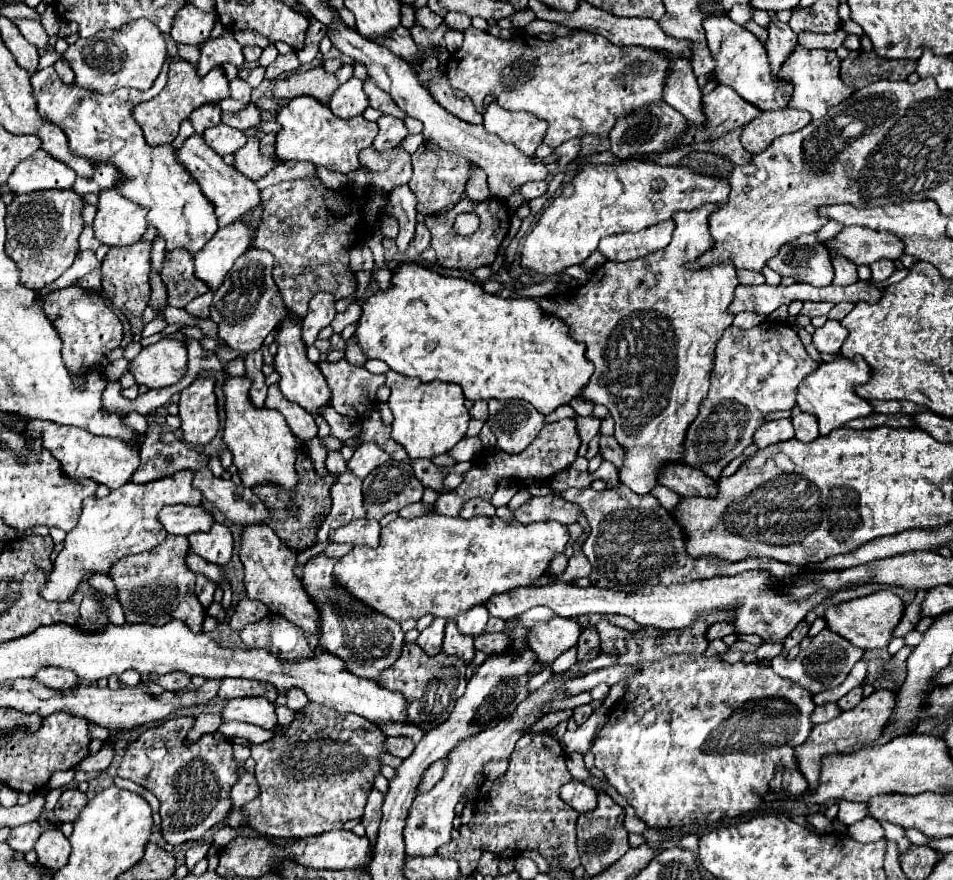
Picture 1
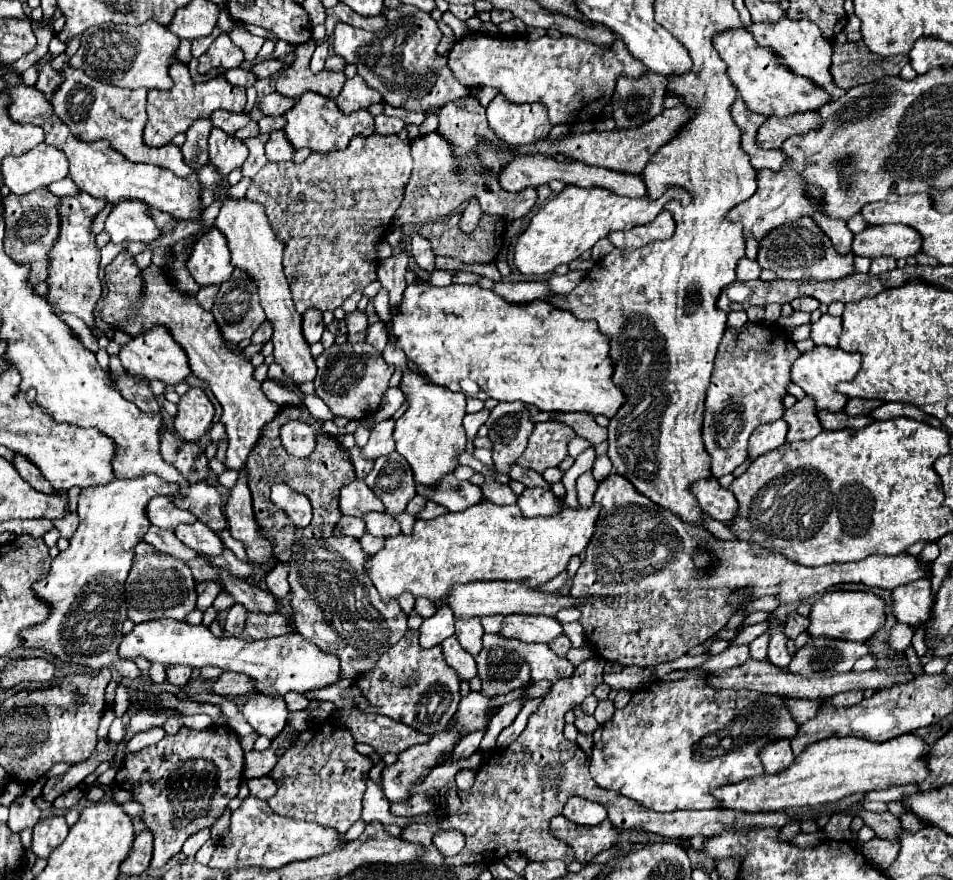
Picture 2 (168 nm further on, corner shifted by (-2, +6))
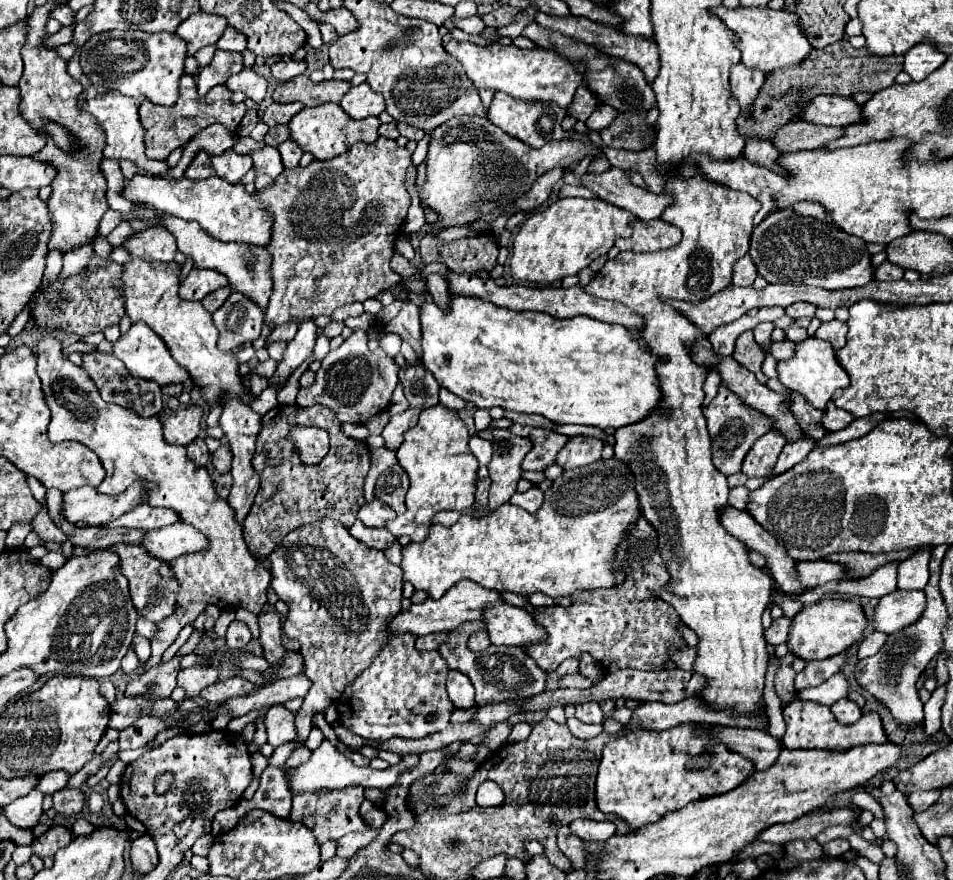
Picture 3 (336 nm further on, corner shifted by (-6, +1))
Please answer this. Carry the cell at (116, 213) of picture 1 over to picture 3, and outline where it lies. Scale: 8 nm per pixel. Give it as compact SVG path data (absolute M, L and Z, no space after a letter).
M150 227L146 231L136 233L126 241L124 247L130 255L136 255L148 261L170 263L174 261L174 255L176 255L176 241L162 227Z

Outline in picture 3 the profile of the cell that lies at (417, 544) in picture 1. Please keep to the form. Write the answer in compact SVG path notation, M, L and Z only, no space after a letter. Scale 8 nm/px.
M616 457L598 459L576 469L564 469L564 473L556 477L552 487L544 493L544 503L536 513L528 513L512 503L506 503L486 517L462 515L452 527L432 525L428 537L422 543L408 543L402 547L400 567L404 571L404 579L410 581L416 589L426 591L432 599L440 599L452 585L462 579L476 581L482 587L500 593L544 593L554 599L568 597L574 591L614 587L626 579L624 567L616 561L616 549L642 513L634 487L634 473Z

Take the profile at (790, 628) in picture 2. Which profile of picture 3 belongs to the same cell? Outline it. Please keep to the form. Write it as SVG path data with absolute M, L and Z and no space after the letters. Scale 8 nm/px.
M788 617L774 619L774 621L772 621L772 625L770 625L768 629L764 629L764 639L766 639L766 643L770 643L770 645L786 643L790 621L792 621L792 619L788 619Z

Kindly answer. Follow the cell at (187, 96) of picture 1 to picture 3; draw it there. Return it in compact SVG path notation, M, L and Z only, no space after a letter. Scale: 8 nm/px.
M184 75L180 79L180 97L172 107L162 107L162 105L154 105L148 101L142 101L140 105L140 123L144 125L144 143L146 143L146 155L150 159L158 159L164 161L174 149L184 147L196 133L200 133L204 127L220 123L224 125L228 131L236 131L244 113L246 113L246 105L244 103L232 103L230 101L232 93L224 87L224 85L216 85L214 89L210 89L210 93L206 97L198 95L194 77Z

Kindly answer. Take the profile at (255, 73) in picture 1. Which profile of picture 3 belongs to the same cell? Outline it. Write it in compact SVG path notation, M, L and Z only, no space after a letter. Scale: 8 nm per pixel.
M290 55L290 57L282 57L280 61L276 61L270 69L278 81L288 81L288 79L302 75L306 71L306 61L298 61Z

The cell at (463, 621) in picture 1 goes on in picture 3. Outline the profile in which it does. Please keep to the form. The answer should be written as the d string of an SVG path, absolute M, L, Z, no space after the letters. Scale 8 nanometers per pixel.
M476 631L468 639L468 647L472 651L484 651L488 645L490 645L490 639L488 639L488 633L486 631Z

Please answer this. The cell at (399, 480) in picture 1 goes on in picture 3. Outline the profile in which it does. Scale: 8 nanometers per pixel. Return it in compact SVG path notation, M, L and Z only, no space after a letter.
M394 465L390 469L386 469L378 481L376 481L376 499L384 501L386 505L390 505L396 513L404 513L406 511L406 497L408 491L408 475L404 475L404 469L400 465Z

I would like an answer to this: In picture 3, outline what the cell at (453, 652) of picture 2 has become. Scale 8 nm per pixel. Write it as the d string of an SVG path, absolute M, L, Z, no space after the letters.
M448 671L448 699L456 709L472 709L474 707L474 687L460 675L460 671Z

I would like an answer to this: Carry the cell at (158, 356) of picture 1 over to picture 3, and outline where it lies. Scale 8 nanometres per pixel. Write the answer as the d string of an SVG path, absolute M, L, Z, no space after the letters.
M144 321L134 323L126 333L120 335L120 339L114 343L114 355L124 363L124 367L128 369L130 375L140 377L140 379L156 381L158 385L186 383L190 379L188 371L184 371L184 367L180 367L172 359L172 355L168 355L168 347L164 347L164 343L160 343L158 335Z

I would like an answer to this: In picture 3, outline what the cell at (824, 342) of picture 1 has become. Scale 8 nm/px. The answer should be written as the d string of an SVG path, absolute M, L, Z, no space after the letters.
M834 319L834 321L830 321L830 323L822 323L822 325L816 329L816 337L832 343L832 347L838 351L840 347L846 345L846 331L848 331L846 323Z

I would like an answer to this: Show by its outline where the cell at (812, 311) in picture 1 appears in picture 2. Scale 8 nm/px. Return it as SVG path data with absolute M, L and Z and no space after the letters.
M798 298L798 300L792 300L790 304L794 310L800 310L800 312L814 312L820 306L816 298Z

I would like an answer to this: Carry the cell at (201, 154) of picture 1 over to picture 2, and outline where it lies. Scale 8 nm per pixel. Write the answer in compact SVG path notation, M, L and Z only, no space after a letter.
M206 162L196 174L198 174L200 184L204 188L214 190L216 200L222 202L220 214L216 216L214 224L228 238L228 246L232 250L232 264L236 268L248 270L248 274L252 274L252 278L258 284L260 302L264 306L268 322L274 328L272 344L274 344L276 362L282 366L284 374L290 380L294 380L294 384L300 386L304 382L312 382L316 378L316 364L314 364L314 358L310 354L310 344L306 342L306 338L302 334L302 315L294 308L292 292L290 292L288 280L282 272L282 244L276 240L272 228L268 226L264 206L260 206L258 202L250 202L248 198L236 200L236 198L228 196L226 188L220 184L224 176L220 174L220 170L212 162Z

